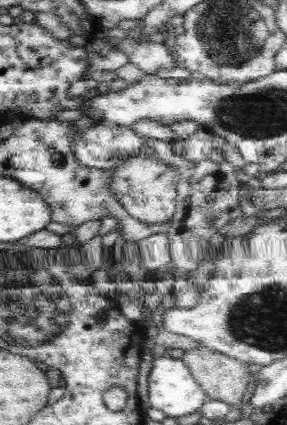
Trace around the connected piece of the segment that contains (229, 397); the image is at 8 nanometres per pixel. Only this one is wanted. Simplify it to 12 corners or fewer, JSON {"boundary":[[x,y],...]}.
{"boundary":[[209,347],[180,356],[207,399],[241,402],[248,365]]}

